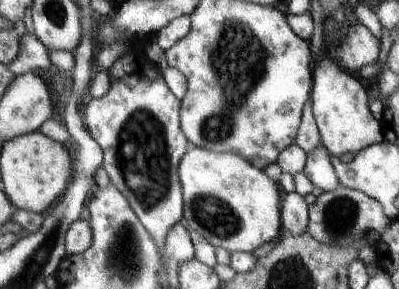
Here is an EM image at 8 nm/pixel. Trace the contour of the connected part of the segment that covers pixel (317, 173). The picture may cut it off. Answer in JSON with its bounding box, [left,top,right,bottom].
[303,145,339,192]

